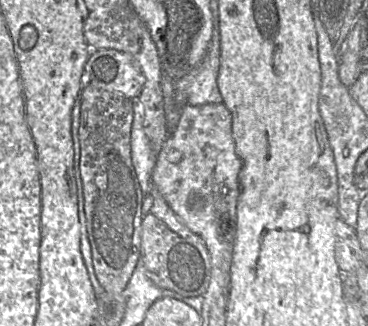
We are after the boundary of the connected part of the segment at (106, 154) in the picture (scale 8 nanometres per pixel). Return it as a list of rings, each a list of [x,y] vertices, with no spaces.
[[[83,84],[80,99],[79,171],[93,269],[103,290],[123,301],[123,292],[141,256],[143,193],[132,164],[130,144],[134,110],[131,99],[94,84]]]

